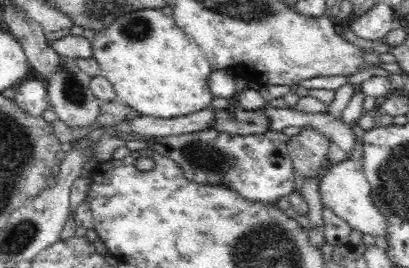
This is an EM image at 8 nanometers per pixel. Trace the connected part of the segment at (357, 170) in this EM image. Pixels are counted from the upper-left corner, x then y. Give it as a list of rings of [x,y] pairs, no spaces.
[[[350,159],[337,163],[319,183],[319,194],[323,205],[329,207],[338,217],[347,221],[353,229],[374,237],[389,238],[386,217],[376,209],[371,198],[371,185],[363,173],[363,165]]]

